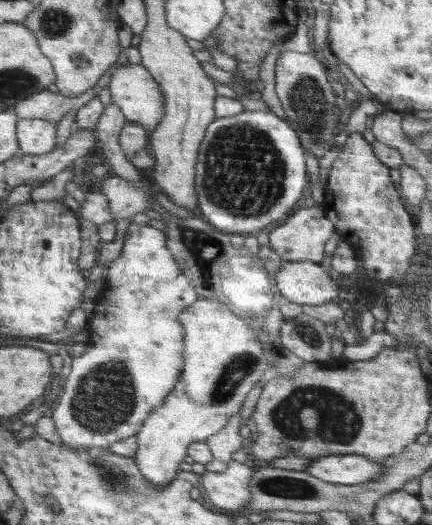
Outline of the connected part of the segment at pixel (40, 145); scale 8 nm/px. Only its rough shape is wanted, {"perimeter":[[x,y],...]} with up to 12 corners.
{"perimeter":[[22,119],[21,151],[47,155],[59,148],[60,124]]}

